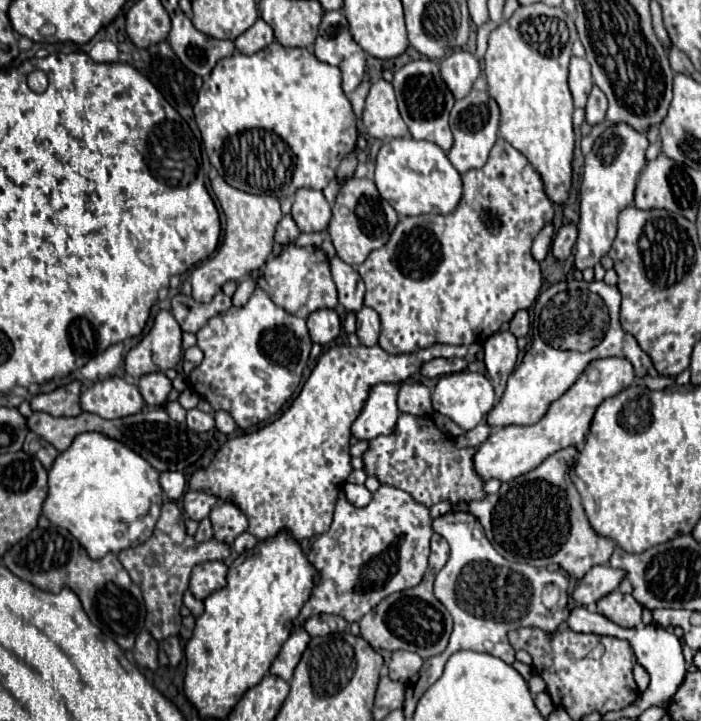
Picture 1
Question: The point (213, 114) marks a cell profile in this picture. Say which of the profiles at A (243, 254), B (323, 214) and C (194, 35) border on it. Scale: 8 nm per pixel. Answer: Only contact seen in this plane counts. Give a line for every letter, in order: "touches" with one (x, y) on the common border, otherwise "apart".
A: touches (247, 191)
B: touches (305, 187)
C: touches (217, 62)

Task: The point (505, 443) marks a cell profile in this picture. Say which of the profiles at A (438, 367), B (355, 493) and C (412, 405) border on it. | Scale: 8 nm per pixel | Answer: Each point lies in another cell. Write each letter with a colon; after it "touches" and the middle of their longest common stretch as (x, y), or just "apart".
A: apart
B: apart
C: apart

